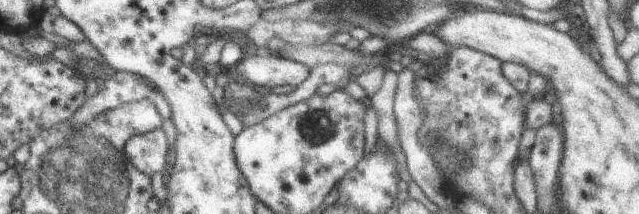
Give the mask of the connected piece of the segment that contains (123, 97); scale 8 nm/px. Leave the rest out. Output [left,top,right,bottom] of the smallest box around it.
[69,71,171,127]

